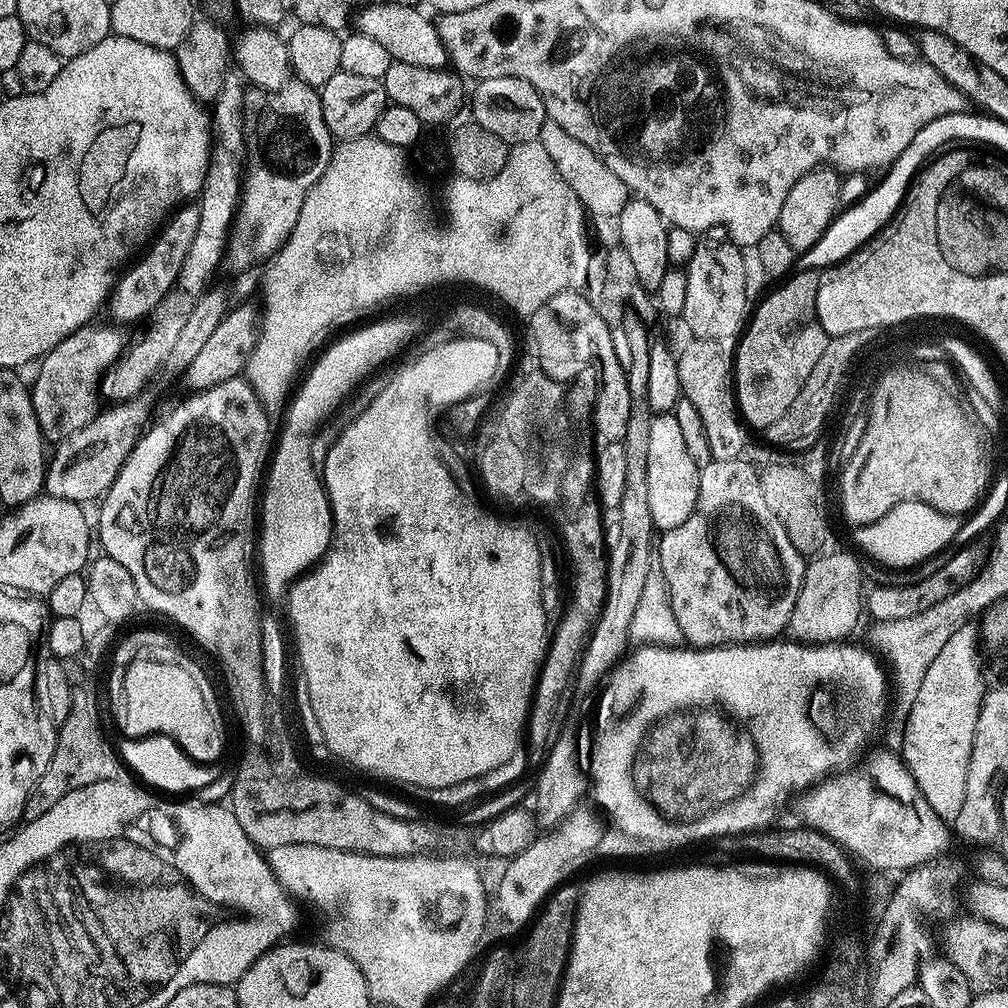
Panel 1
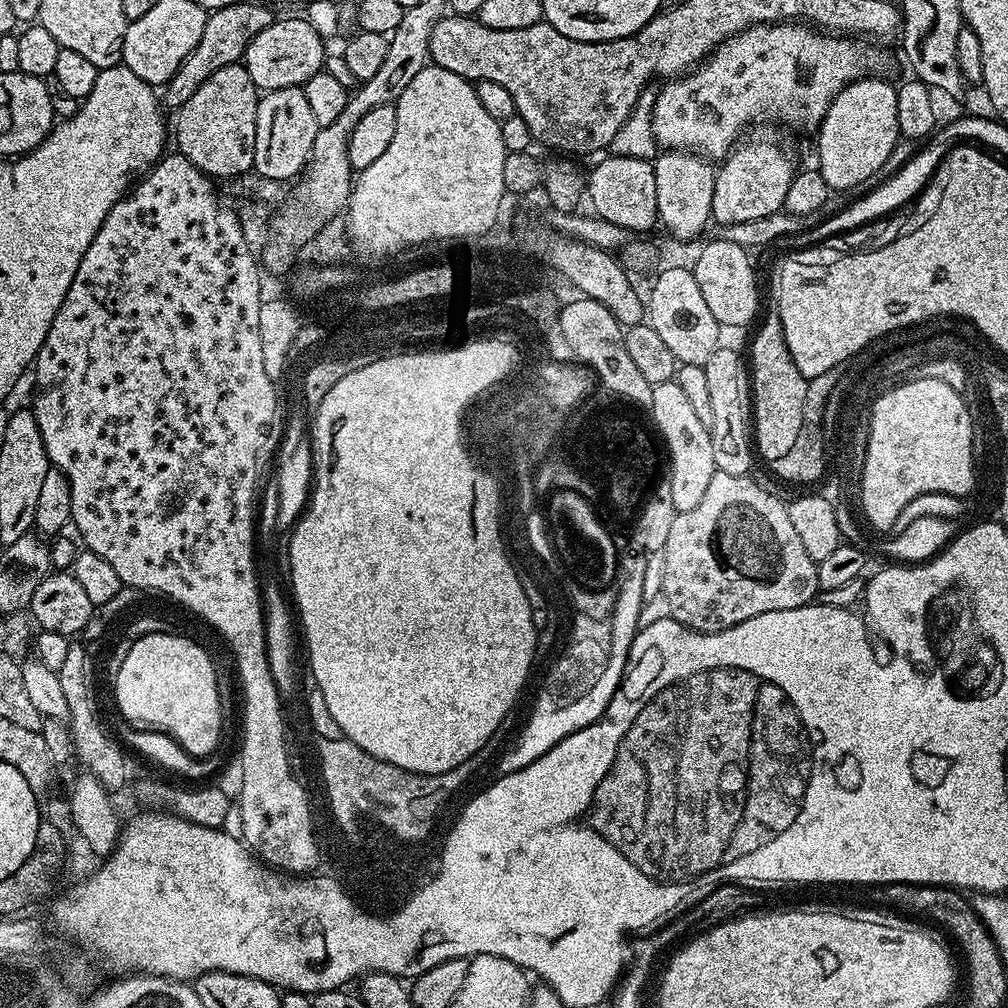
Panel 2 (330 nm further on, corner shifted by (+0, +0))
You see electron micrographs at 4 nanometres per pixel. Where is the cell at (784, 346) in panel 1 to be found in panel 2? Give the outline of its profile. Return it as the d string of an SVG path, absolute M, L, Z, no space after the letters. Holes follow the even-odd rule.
M769 307L768 313L759 321L760 329L752 340L752 349L746 352L746 363L750 369L752 390L752 414L754 417L754 448L764 462L786 454L797 441L802 427L803 406L806 401L809 377L794 366L790 358L790 346L786 346L786 334L782 330L779 308Z

